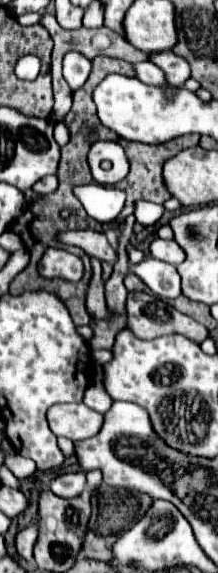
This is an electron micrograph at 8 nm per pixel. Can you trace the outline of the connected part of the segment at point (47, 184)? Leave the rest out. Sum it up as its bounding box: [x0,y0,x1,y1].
[33,176,57,194]

